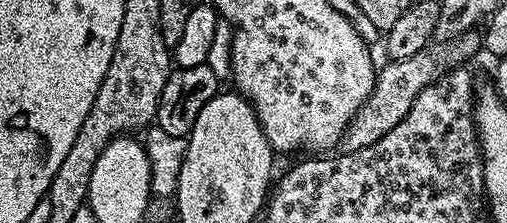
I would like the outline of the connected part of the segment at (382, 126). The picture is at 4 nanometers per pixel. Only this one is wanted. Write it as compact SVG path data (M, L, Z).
M472 30L454 39L430 45L415 57L386 62L386 67L382 66L378 70L377 80L371 89L371 97L367 97L367 101L359 109L359 113L355 113L355 117L347 125L345 136L341 138L339 144L340 150L342 152L358 151L367 145L375 145L375 141L379 141L379 137L391 133L391 129L395 129L395 125L399 125L399 121L403 121L403 117L407 117L407 113L411 113L411 105L415 105L415 97L419 97L419 93L423 93L423 89L427 89L427 85L443 78L446 71L468 64L470 62L468 59L477 50L480 52L482 47L482 36L476 30Z

